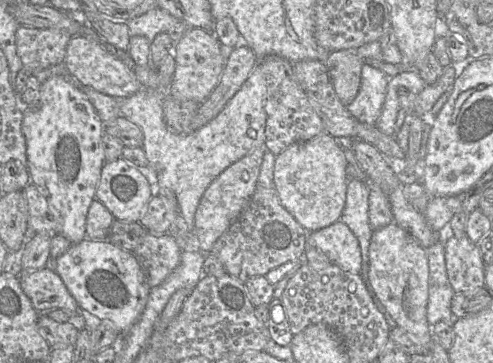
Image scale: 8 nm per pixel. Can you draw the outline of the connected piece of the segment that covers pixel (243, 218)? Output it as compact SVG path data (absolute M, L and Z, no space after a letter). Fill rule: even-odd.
M256 187L249 203L236 220L215 242L210 252L224 264L227 274L245 283L252 277L265 276L270 270L294 260L302 260L308 231L283 207L275 188Z

